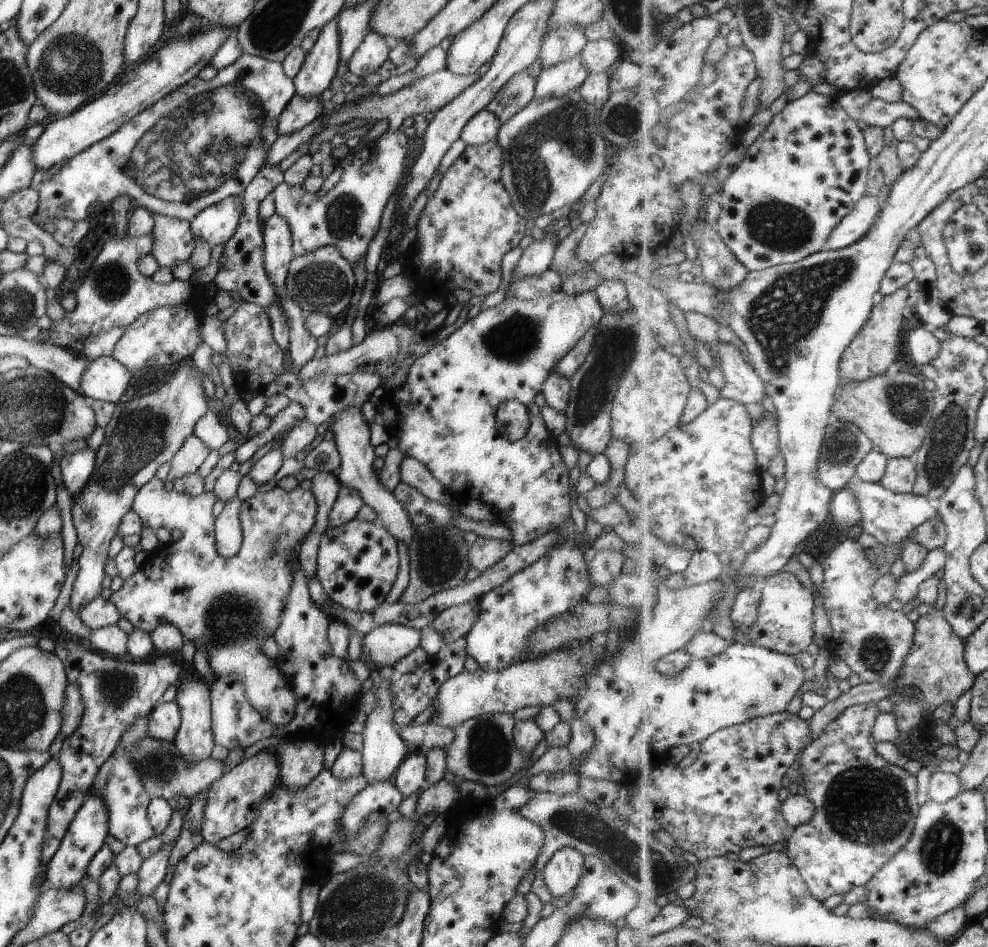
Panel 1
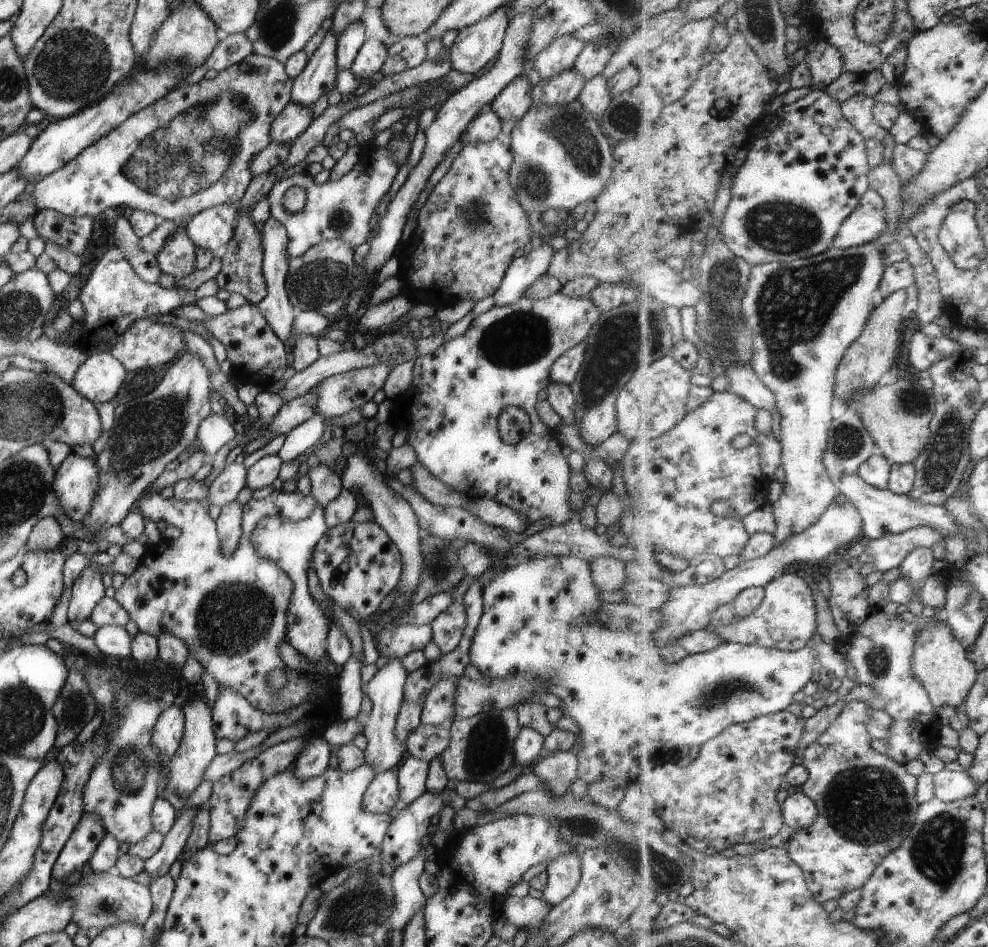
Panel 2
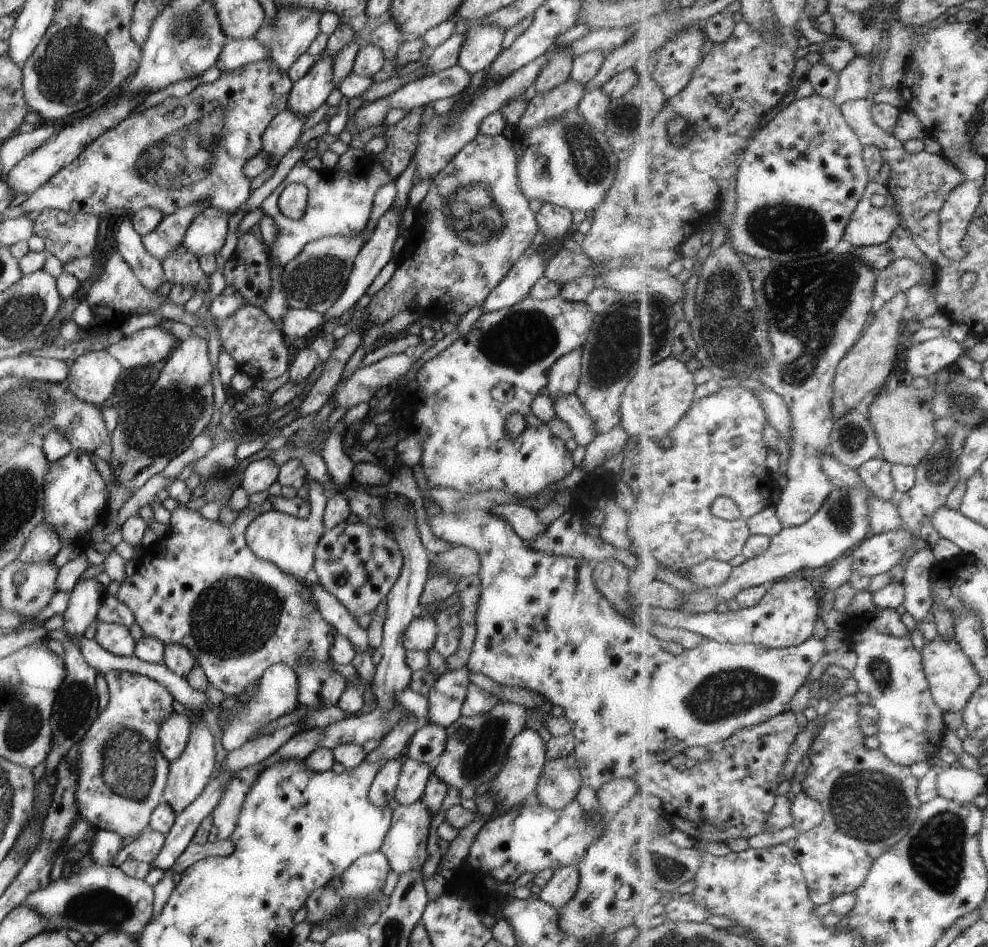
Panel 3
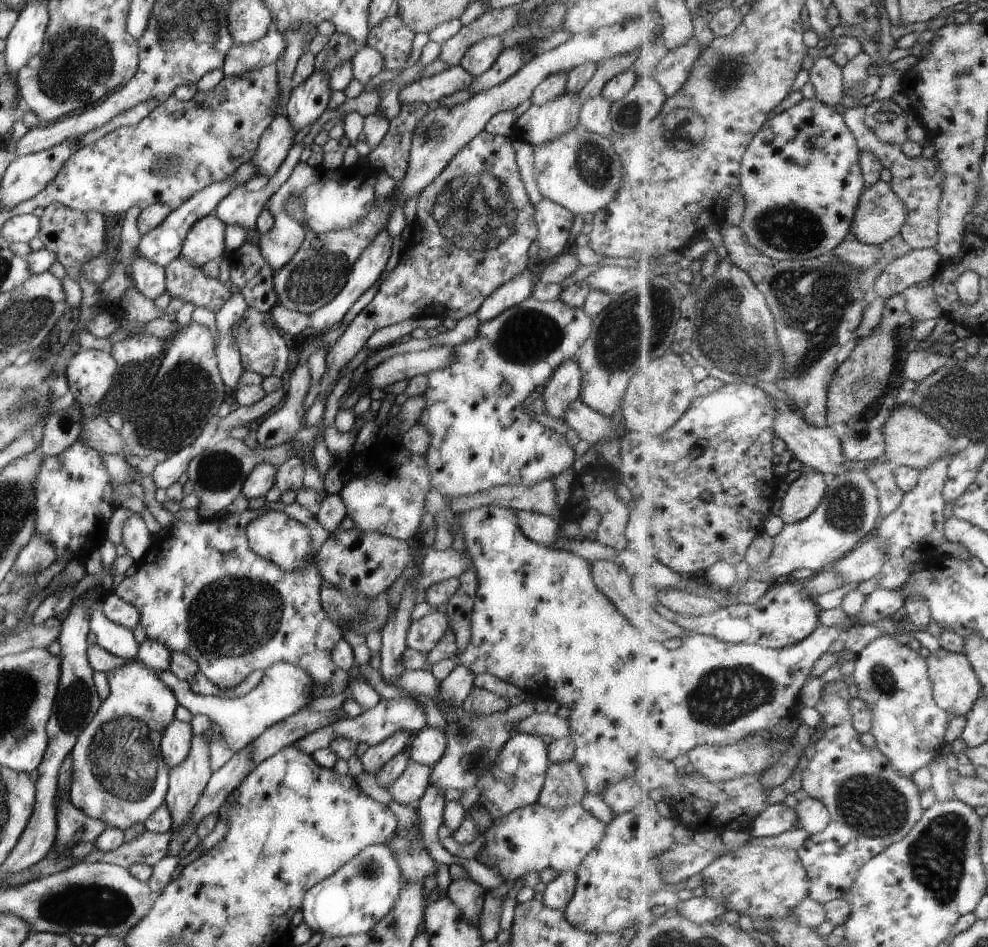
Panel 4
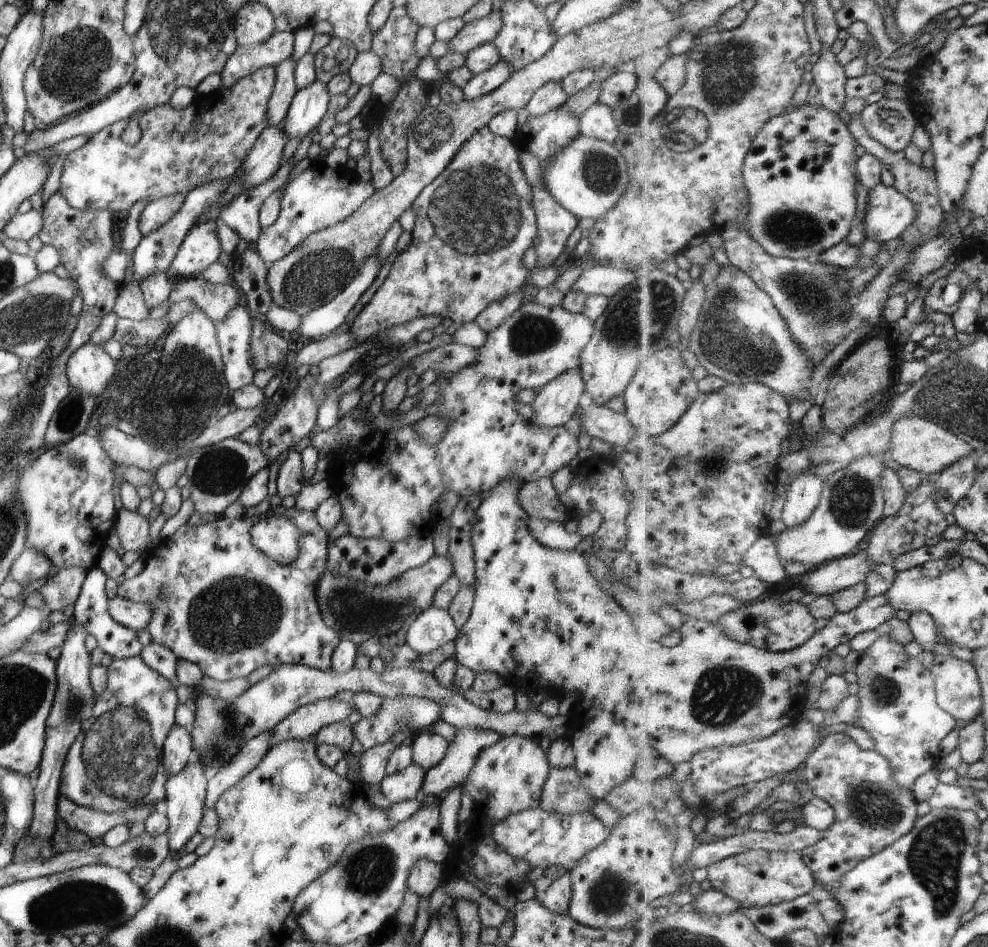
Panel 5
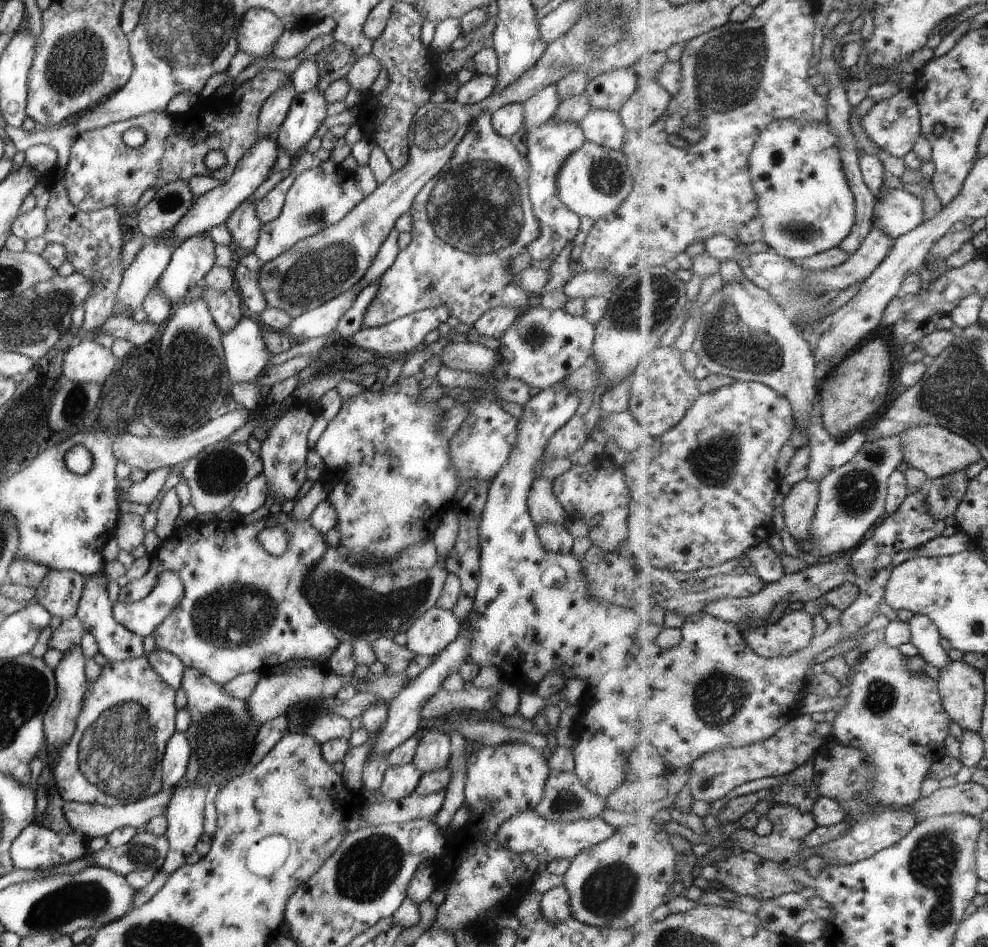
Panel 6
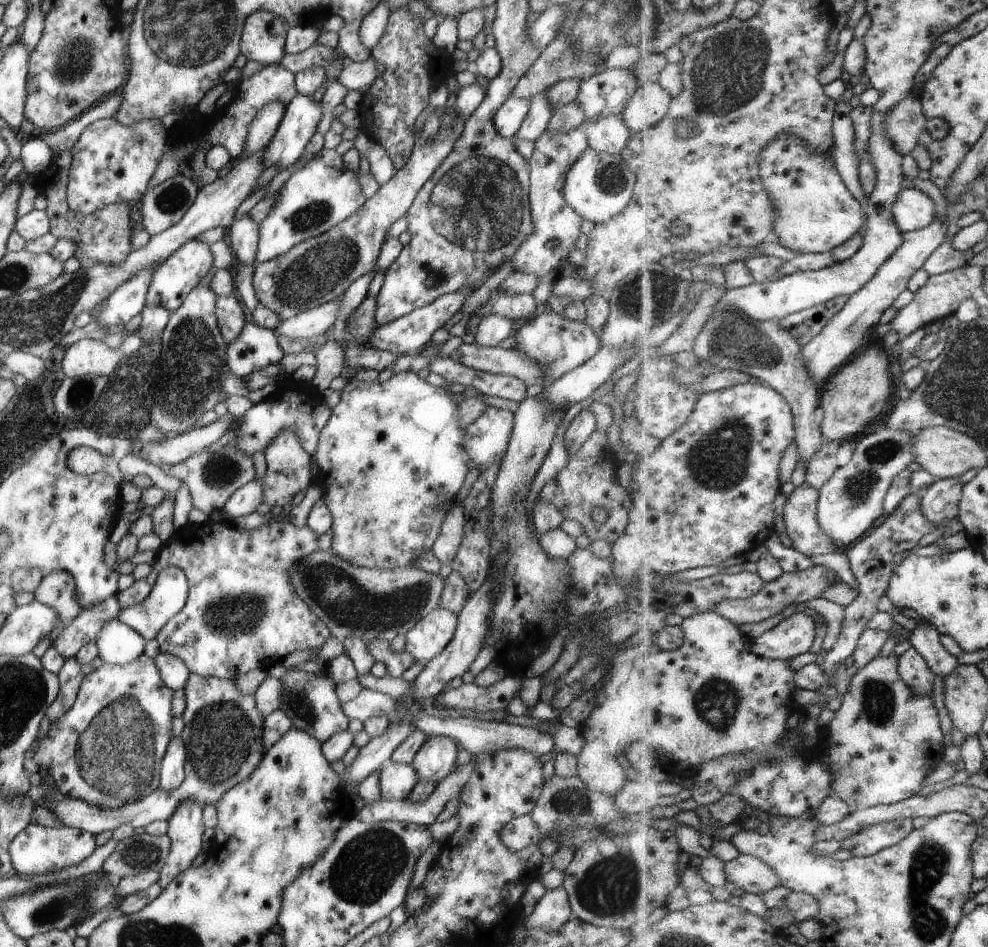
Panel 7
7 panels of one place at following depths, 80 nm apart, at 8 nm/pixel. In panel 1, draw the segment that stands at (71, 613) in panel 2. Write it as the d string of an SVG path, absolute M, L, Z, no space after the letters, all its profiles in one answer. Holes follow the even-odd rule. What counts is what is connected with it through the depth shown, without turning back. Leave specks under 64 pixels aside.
M181 365L178 369L174 370L170 380L161 386L156 392L151 394L147 394L147 396L141 396L141 398L135 398L135 400L131 400L131 402L117 402L114 404L114 410L112 413L112 417L105 424L104 437L101 444L98 446L95 455L93 470L91 474L87 477L87 480L84 482L82 489L73 496L70 496L72 499L71 503L71 522L75 528L76 536L78 543L80 544L80 548L82 549L80 552L80 556L77 558L78 562L78 572L76 574L75 580L72 583L72 591L70 593L69 606L71 610L78 614L78 612L83 608L87 603L90 602L92 598L100 595L101 592L101 580L103 580L103 564L105 564L105 560L108 558L107 547L109 542L111 542L111 538L115 536L119 523L121 519L124 517L124 514L131 508L132 500L134 499L135 493L139 490L140 486L143 486L145 481L148 481L151 477L154 476L155 470L157 470L158 465L163 462L170 462L170 458L175 454L175 451L178 449L178 446L192 433L193 424L195 424L195 420L199 418L202 414L205 414L208 410L211 410L212 407L207 398L205 398L205 394L203 394L203 388L201 387L201 378L203 374L197 371L194 368L194 365L191 367L187 367L186 365Z

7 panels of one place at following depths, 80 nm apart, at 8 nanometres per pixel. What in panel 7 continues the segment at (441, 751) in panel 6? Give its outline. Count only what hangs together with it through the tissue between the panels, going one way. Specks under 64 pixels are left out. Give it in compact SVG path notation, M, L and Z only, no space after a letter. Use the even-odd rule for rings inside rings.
M430 735L415 751L411 765L419 779L437 784L451 771L457 770L457 743L445 735Z

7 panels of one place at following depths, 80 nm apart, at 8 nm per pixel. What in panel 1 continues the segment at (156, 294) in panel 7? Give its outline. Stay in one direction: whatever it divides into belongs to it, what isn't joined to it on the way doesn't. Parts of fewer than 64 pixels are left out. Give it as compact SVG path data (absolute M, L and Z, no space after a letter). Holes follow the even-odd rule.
M240 195L222 198L219 202L209 205L207 208L200 210L190 220L191 234L197 238L205 241L211 248L215 244L224 244L226 240L234 233L237 223L241 218L243 212L243 203Z

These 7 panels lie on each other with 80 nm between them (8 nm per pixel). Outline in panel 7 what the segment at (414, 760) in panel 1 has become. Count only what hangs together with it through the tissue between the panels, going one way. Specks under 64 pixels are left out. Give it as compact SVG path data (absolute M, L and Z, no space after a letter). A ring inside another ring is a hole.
M387 760L379 768L379 772L380 796L392 801L407 798L419 779L411 764L396 763L391 760Z

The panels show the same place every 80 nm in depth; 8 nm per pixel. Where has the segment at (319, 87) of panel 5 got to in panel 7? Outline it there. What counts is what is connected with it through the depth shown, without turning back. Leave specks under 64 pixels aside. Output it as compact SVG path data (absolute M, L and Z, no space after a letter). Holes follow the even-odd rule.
M297 93L286 104L283 116L262 156L262 170L268 166L288 168L300 156L309 138L315 134L322 106L311 96Z

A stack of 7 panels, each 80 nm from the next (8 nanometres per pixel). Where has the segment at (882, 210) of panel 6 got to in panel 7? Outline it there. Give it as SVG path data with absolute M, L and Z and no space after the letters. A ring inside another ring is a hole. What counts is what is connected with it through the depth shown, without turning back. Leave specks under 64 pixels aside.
M903 189L892 208L894 221L903 233L930 225L935 218L935 202L921 190Z

